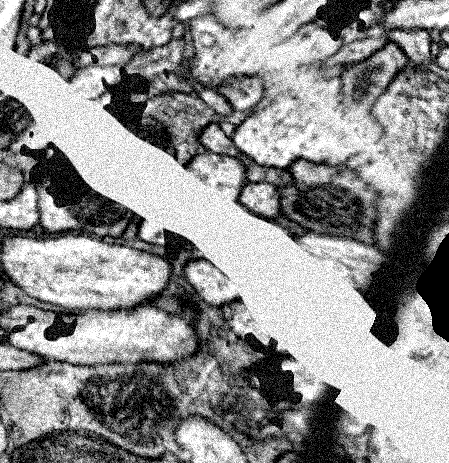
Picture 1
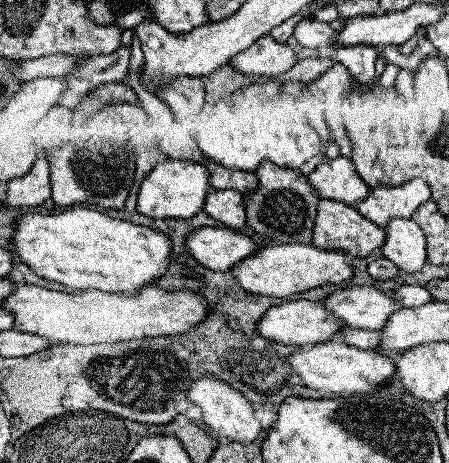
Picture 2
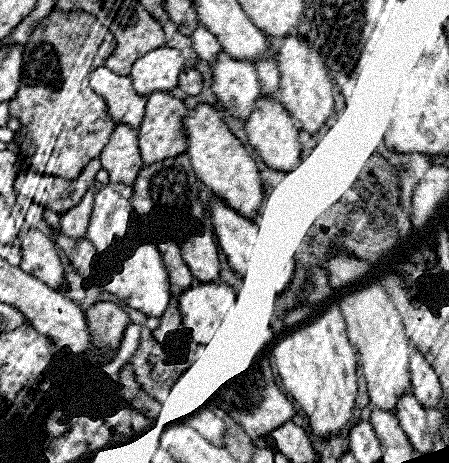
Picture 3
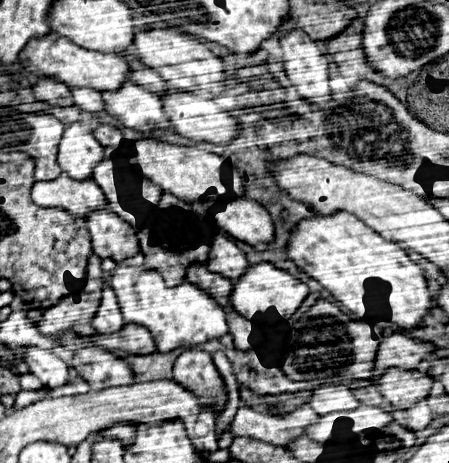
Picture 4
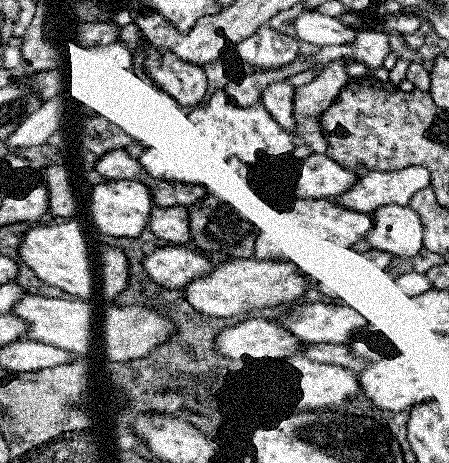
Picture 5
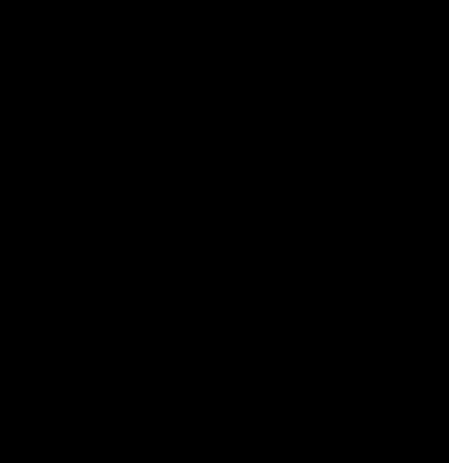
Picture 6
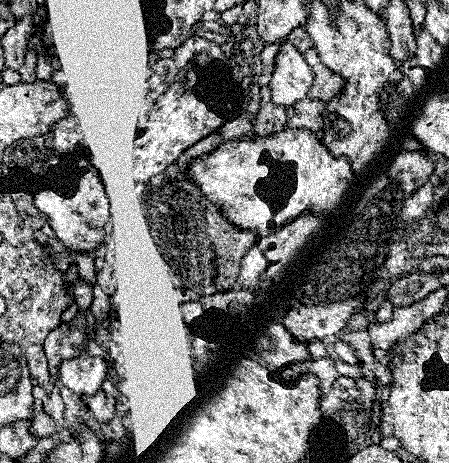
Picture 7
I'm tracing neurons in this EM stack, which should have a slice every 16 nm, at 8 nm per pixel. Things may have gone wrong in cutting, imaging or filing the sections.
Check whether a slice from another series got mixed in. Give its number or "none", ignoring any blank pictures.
7

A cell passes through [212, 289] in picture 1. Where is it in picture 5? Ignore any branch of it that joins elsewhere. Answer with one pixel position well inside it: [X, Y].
[170, 267]

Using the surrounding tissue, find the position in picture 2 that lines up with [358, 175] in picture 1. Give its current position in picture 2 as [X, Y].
[309, 180]

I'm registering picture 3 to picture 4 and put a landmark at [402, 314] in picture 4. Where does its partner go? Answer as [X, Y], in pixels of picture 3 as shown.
[319, 415]

